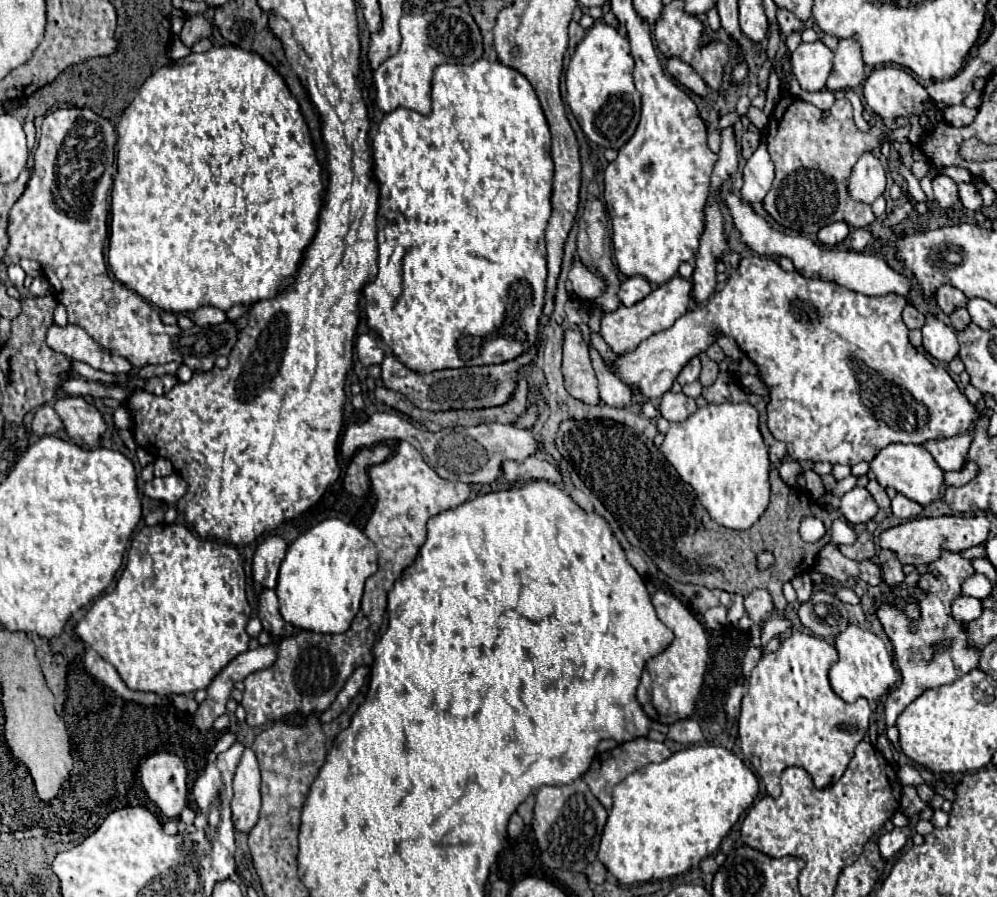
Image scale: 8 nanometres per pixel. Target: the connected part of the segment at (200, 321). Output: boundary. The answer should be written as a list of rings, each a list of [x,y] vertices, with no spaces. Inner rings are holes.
[[[203,306],[193,312],[193,322],[197,326],[209,326],[209,324],[221,324],[225,322],[225,312],[217,310],[213,306]]]

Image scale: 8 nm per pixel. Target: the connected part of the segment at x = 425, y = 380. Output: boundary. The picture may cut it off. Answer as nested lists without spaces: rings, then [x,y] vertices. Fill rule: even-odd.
[[[527,352],[519,356],[513,362],[495,364],[495,366],[469,366],[469,368],[447,368],[447,370],[435,370],[429,374],[419,374],[409,370],[405,364],[401,364],[395,356],[387,354],[381,364],[381,380],[387,388],[401,392],[405,398],[409,398],[417,408],[439,412],[439,410],[459,410],[459,408],[485,408],[485,406],[501,406],[509,400],[511,392],[515,390],[515,382],[519,376],[519,370],[523,366],[529,366],[533,360],[533,352]]]

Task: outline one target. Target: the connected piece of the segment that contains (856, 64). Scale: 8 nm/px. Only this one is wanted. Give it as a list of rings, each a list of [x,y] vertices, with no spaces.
[[[839,40],[833,60],[833,74],[827,80],[827,90],[853,90],[865,80],[865,64],[857,40]]]

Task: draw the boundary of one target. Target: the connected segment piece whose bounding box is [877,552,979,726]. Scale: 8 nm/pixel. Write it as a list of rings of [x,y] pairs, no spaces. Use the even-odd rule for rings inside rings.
[[[945,552],[937,562],[931,564],[931,570],[923,574],[921,580],[917,582],[917,590],[921,590],[925,596],[925,600],[919,600],[919,608],[921,608],[919,622],[911,622],[903,614],[903,610],[895,604],[885,604],[877,610],[881,626],[893,644],[897,666],[901,672],[901,684],[893,688],[885,698],[887,726],[895,726],[897,716],[925,690],[943,684],[953,684],[957,678],[977,668],[979,652],[967,646],[963,624],[955,622],[949,616],[951,602],[961,594],[961,582],[969,578],[973,572],[975,570],[971,566],[971,560],[963,560],[961,554],[955,552]],[[909,626],[915,626],[915,632],[909,632]]]

